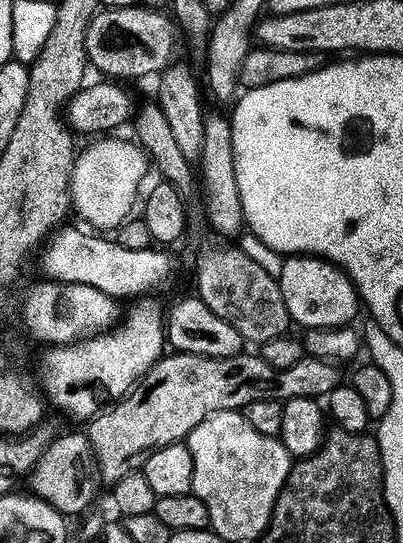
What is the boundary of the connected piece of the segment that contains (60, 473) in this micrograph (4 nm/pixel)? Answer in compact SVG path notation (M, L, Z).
M84 432L69 433L66 437L58 436L29 474L27 484L32 496L46 501L48 505L55 507L55 511L64 513L66 518L73 519L80 513L87 512L97 497L97 485L99 486L97 463L88 436Z

